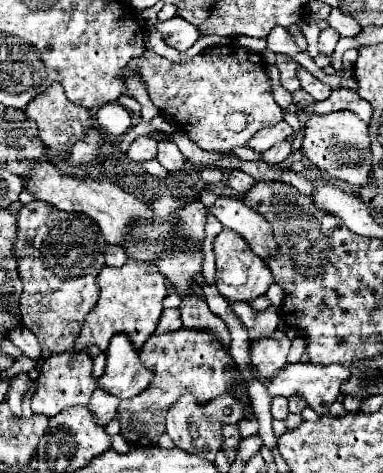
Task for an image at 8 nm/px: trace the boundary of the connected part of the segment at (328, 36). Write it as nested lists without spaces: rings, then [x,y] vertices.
[[[325,28],[319,36],[319,52],[325,56],[331,56],[337,46],[337,40],[339,40],[339,34],[333,28]]]

